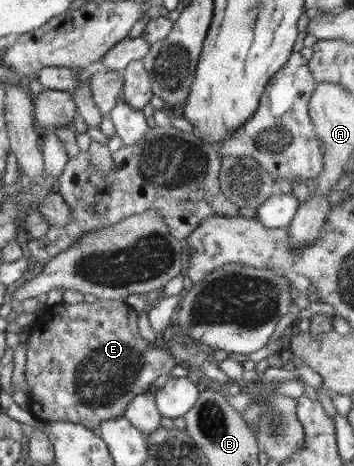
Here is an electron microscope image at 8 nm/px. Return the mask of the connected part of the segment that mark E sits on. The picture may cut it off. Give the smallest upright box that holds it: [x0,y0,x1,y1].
[25,298,175,430]

